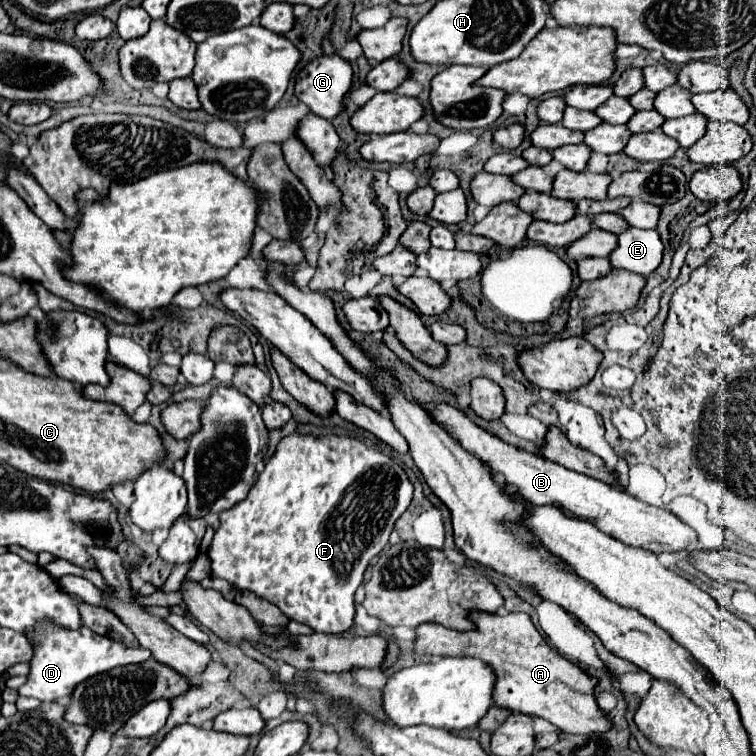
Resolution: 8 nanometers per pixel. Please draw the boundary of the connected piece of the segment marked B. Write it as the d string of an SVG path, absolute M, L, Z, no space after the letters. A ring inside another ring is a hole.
M421 404L421 408L425 408L427 414L433 418L433 422L443 426L467 452L475 454L493 474L501 474L507 484L519 488L519 496L535 506L545 506L545 504L559 506L565 514L571 514L577 520L591 522L595 528L603 530L611 538L627 546L651 550L655 554L687 550L689 544L697 540L695 530L685 522L681 522L671 512L661 510L657 506L649 506L623 490L607 486L605 482L583 476L559 464L553 464L543 456L515 448L503 442L501 438L497 438L495 434L487 432L485 428L477 426L471 418L467 418L461 410L457 410L451 404L435 404L435 408Z

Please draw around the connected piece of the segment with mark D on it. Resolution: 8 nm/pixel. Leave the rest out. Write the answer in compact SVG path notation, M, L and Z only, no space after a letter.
M81 626L79 630L37 630L35 634L43 634L43 638L39 638L39 646L33 648L29 682L19 688L19 694L37 698L41 702L53 702L69 696L79 682L95 674L107 672L117 666L139 664L151 658L151 652L145 648L129 648L121 642L99 636L85 626Z

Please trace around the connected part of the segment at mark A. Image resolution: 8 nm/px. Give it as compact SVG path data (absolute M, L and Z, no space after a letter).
M475 612L471 614L471 620L477 624L477 630L471 632L455 632L441 624L421 624L417 628L417 652L419 654L431 654L431 656L473 656L493 666L497 674L495 682L495 702L499 706L505 706L513 712L523 712L529 716L539 716L557 730L567 734L601 734L611 728L611 720L607 714L597 706L595 702L595 686L597 678L583 672L579 666L563 658L559 652L555 652L547 640L539 634L539 630L533 626L529 614L485 614Z

